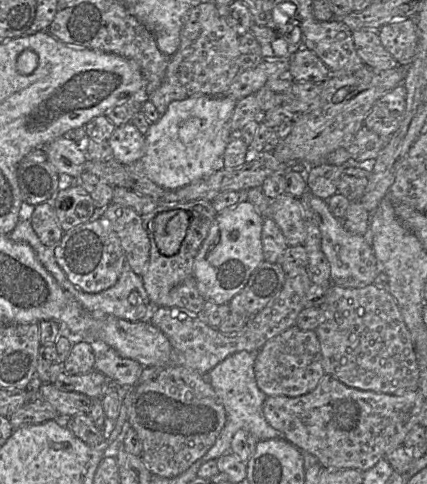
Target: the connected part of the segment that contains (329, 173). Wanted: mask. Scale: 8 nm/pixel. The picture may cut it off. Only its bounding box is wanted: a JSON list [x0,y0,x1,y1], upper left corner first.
[307,164,345,200]

